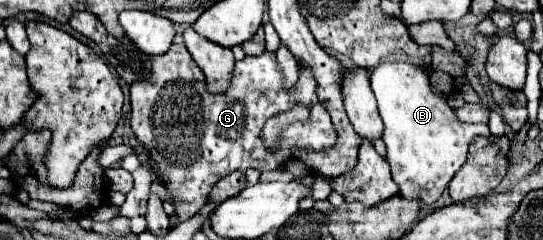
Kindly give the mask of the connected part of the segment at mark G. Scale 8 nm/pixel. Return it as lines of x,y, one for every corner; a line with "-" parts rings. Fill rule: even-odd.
174,43
164,55
150,57
150,73
142,81
130,85
132,129
146,151
156,159
180,221
190,219
206,205
208,191
220,177
250,167
258,171
274,171
293,158
294,147
318,152
326,151
336,143
336,129
328,111
318,101
312,69
308,65
298,67
300,77
296,85
286,89
284,75
276,63
276,53
264,51
262,55
246,55
242,61
234,63
230,87
224,93
210,93
202,69
194,63
182,43
-
294,105
310,107
308,121
300,126
290,125
283,131
276,153
264,151
258,137
260,123
264,123
268,115
286,111
-
174,129
178,129
176,143
168,137

